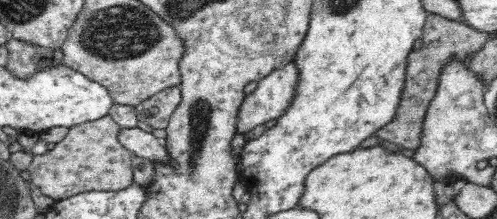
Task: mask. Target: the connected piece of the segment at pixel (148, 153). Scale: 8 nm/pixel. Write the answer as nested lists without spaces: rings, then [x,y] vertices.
[[[140,128],[122,129],[118,132],[117,139],[135,156],[147,158],[152,162],[159,162],[159,164],[169,162],[163,141],[152,133],[144,132]]]

